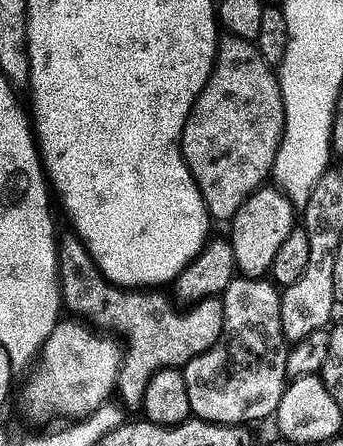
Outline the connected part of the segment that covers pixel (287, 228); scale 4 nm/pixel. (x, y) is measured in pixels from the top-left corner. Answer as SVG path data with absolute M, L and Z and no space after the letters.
M267 184L251 195L246 205L235 213L235 217L229 223L229 229L231 229L229 241L233 248L233 256L237 256L238 273L244 278L263 280L271 273L277 251L297 229L297 209L283 191Z

